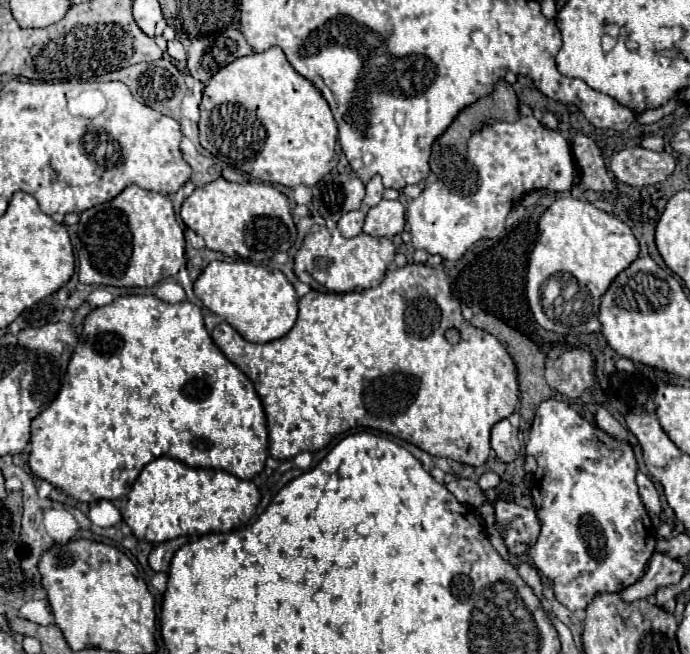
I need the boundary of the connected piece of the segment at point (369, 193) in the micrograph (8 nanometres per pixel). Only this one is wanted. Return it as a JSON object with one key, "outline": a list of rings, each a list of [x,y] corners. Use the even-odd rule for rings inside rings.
{"outline":[[[374,176],[374,178],[366,184],[366,198],[364,198],[364,204],[366,204],[366,206],[376,206],[376,204],[382,200],[382,194],[384,194],[382,178],[380,178],[380,176]]]}

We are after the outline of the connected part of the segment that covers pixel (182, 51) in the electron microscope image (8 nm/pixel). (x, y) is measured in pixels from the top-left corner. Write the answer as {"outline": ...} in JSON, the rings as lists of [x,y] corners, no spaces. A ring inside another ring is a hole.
{"outline":[[[178,39],[167,42],[167,52],[176,61],[184,61],[187,58],[187,51]]]}

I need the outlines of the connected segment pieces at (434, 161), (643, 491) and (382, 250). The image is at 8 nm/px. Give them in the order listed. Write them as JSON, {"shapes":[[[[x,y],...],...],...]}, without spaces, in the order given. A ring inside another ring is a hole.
{"shapes":[[[[500,82],[498,88],[494,90],[492,96],[488,98],[482,98],[478,102],[474,102],[472,106],[464,108],[456,120],[450,124],[450,128],[434,142],[432,146],[432,156],[430,156],[430,168],[432,172],[436,174],[438,180],[442,180],[450,192],[454,194],[460,194],[460,196],[467,196],[476,192],[480,186],[478,174],[476,174],[476,168],[470,164],[468,160],[468,152],[466,152],[466,142],[468,138],[480,130],[488,120],[504,120],[504,122],[514,122],[518,120],[518,108],[520,108],[520,102],[518,102],[518,96],[514,92],[514,88],[508,84],[508,82]]],[[[638,472],[638,474],[636,474],[636,484],[638,484],[640,498],[642,498],[648,514],[650,514],[650,516],[660,514],[660,498],[658,498],[658,492],[656,492],[652,480],[650,480],[646,474]]],[[[312,226],[294,258],[294,272],[300,282],[314,288],[314,280],[330,292],[354,292],[374,288],[382,282],[388,264],[394,260],[396,248],[390,238],[376,238],[360,232],[354,238],[344,238],[338,230]]]]}

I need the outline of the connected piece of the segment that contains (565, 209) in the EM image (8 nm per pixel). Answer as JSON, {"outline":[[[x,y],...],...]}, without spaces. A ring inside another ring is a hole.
{"outline":[[[558,198],[544,212],[538,222],[538,242],[530,254],[528,262],[528,278],[526,278],[526,296],[530,302],[530,310],[536,322],[550,332],[558,334],[596,334],[602,330],[598,320],[600,300],[606,294],[612,280],[626,270],[638,258],[640,246],[634,238],[632,230],[618,220],[614,214],[598,210],[588,200],[574,198]],[[568,272],[576,282],[578,290],[572,298],[556,304],[552,316],[546,314],[542,306],[544,284],[554,274]]]}

